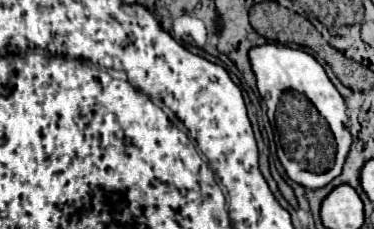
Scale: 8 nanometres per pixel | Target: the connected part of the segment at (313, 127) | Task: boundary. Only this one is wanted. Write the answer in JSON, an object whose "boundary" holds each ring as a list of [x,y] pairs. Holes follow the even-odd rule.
{"boundary":[[[271,43],[251,47],[249,61],[257,77],[259,95],[267,105],[267,115],[277,143],[277,155],[287,175],[307,189],[319,189],[327,185],[341,173],[343,161],[351,145],[351,135],[347,129],[349,117],[347,117],[345,101],[335,89],[335,85],[329,81],[323,65],[303,49],[293,49],[287,45],[271,45]],[[287,91],[289,93],[293,91],[295,95],[299,91],[299,97],[303,93],[301,99],[305,103],[301,99],[291,103],[285,97]],[[283,103],[289,103],[291,107],[285,107]],[[275,107],[277,107],[277,115],[275,115]]]}

